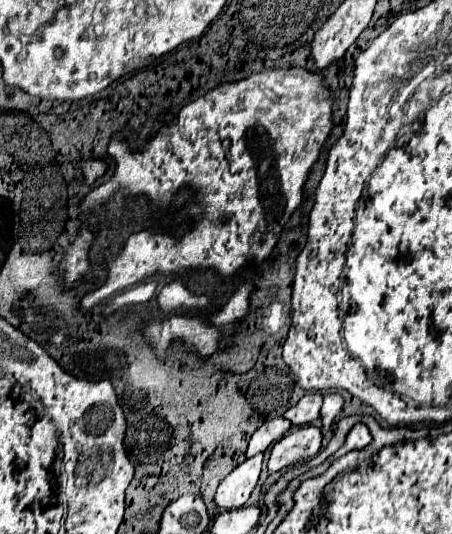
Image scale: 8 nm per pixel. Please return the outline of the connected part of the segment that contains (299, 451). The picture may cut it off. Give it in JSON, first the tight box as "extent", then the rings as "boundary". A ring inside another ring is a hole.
{"extent":[268,427,322,473],"boundary":[[[300,427],[294,433],[284,435],[272,447],[268,459],[268,471],[276,473],[284,467],[292,467],[302,459],[314,457],[320,451],[320,443],[322,443],[322,433],[316,427]]]}

